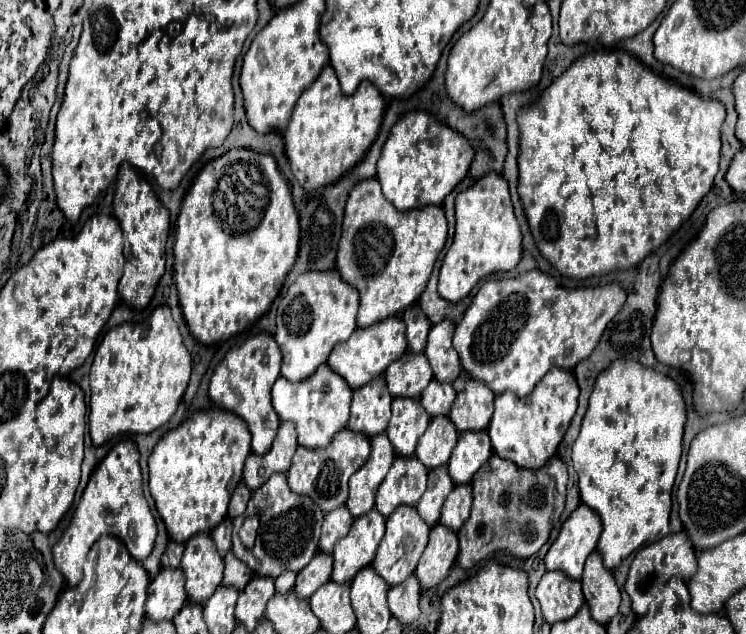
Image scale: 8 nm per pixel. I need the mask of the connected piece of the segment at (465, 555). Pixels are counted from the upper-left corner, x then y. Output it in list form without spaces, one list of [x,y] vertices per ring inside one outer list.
[[[493,454],[487,464],[475,472],[471,480],[473,508],[469,520],[457,532],[459,536],[459,564],[471,568],[489,558],[495,550],[507,550],[513,556],[527,558],[535,554],[549,538],[553,522],[565,508],[567,466],[557,456],[549,458],[539,470],[519,468],[509,460]]]

